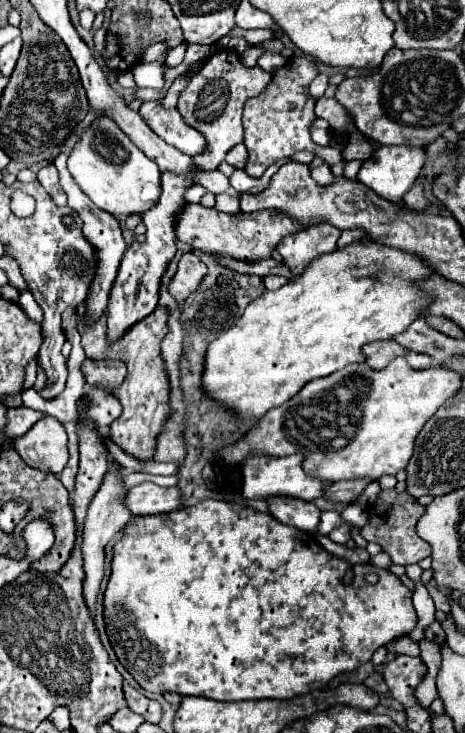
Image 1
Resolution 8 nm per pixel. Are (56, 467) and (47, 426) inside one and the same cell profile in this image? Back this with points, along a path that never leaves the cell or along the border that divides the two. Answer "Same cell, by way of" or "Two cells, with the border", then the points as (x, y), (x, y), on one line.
Same cell, by way of (54, 447)

